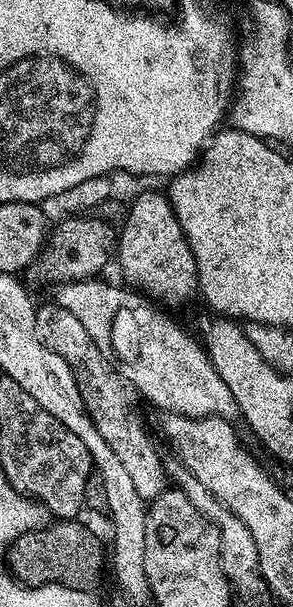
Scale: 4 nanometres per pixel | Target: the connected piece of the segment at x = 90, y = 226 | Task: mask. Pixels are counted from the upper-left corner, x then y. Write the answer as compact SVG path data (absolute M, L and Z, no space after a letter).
M70 215L59 220L58 225L49 230L48 240L37 261L32 266L35 273L42 281L65 283L67 281L89 281L97 278L98 273L106 264L111 264L116 253L116 229L106 221L94 217L89 221L86 215Z

